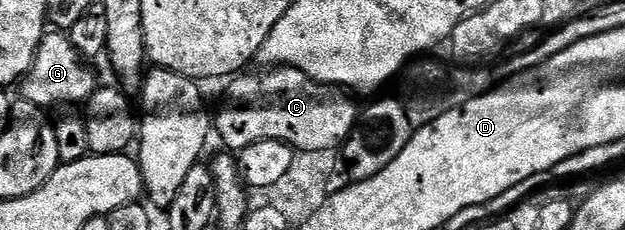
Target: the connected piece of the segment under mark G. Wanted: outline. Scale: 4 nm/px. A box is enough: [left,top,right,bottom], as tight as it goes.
[19,33,98,108]

